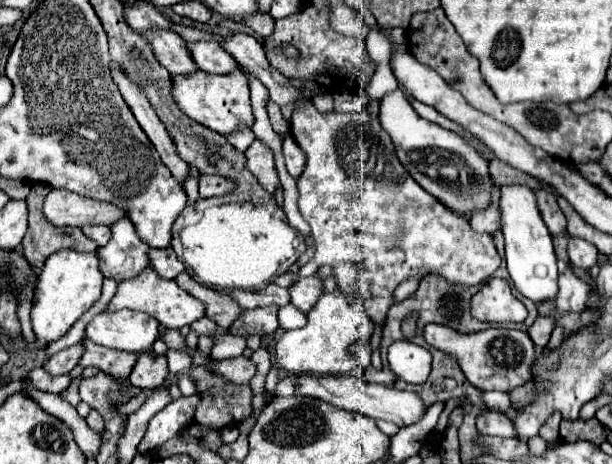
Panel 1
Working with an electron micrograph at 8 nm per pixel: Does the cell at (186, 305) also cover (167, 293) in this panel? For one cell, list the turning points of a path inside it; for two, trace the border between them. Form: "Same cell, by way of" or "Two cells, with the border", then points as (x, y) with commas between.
Same cell, by way of (180, 300)

